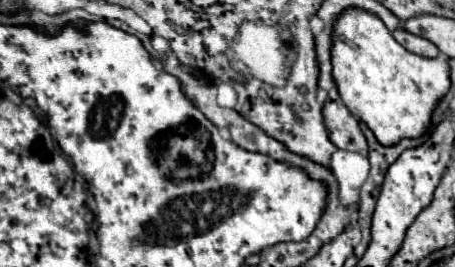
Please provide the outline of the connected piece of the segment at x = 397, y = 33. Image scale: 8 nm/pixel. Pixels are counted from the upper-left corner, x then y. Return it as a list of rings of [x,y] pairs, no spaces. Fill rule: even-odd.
[[[395,29],[393,31],[393,37],[405,49],[409,49],[411,53],[417,53],[421,57],[437,57],[439,55],[439,49],[431,41],[427,41],[423,37],[417,37],[417,35],[413,35],[413,33],[405,31],[405,29]]]

